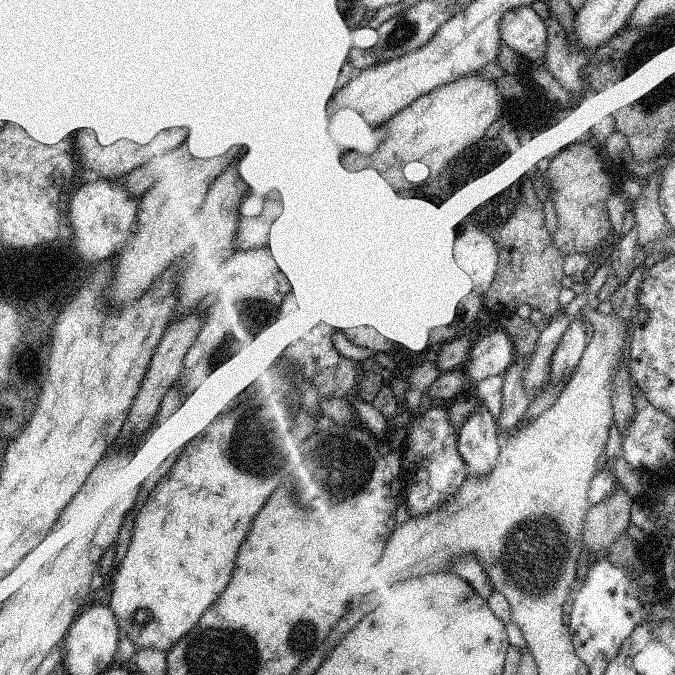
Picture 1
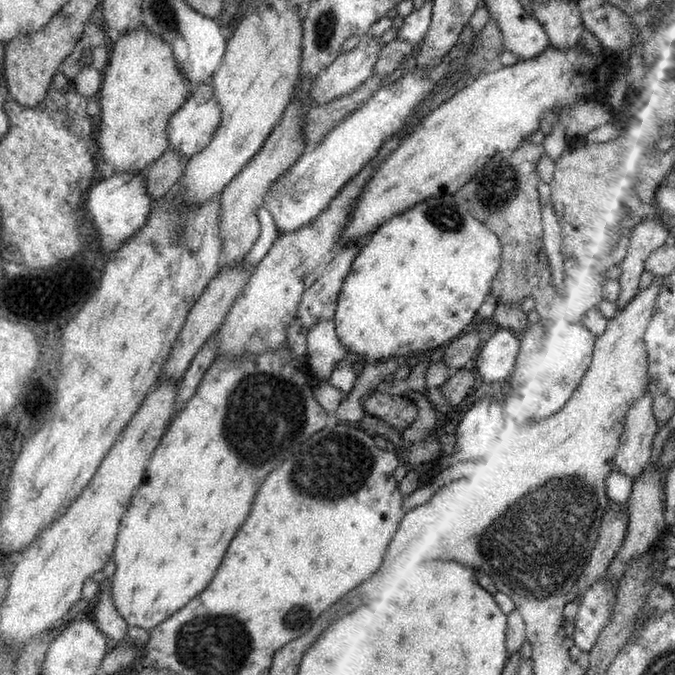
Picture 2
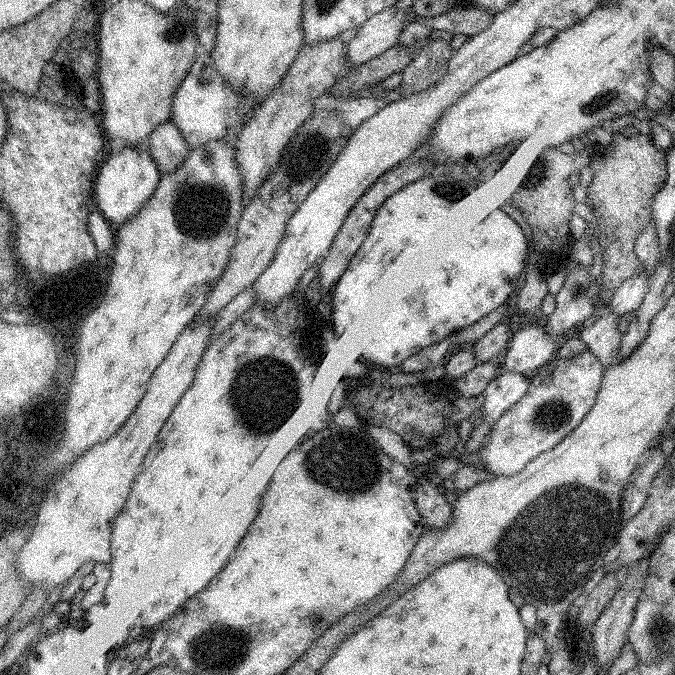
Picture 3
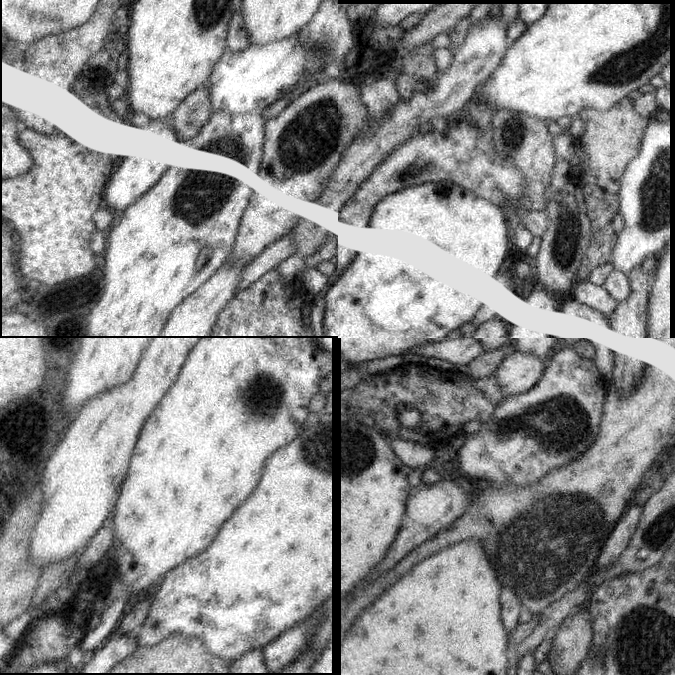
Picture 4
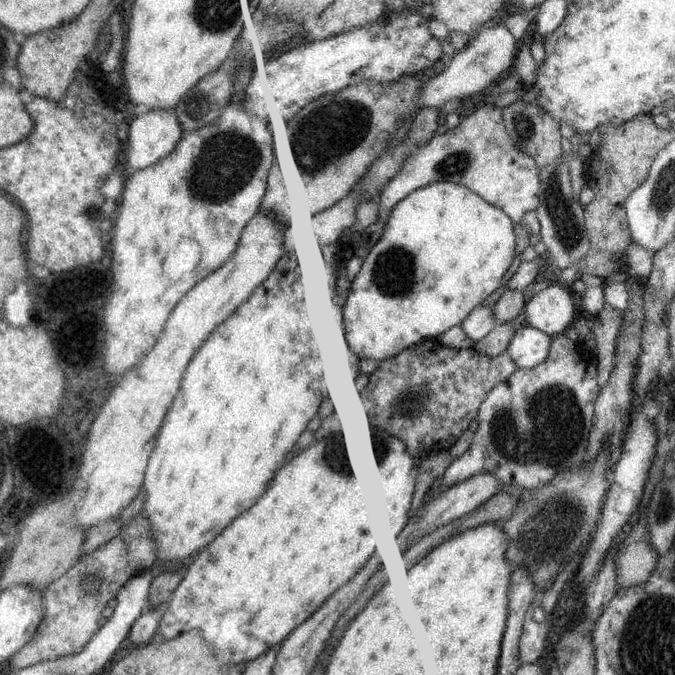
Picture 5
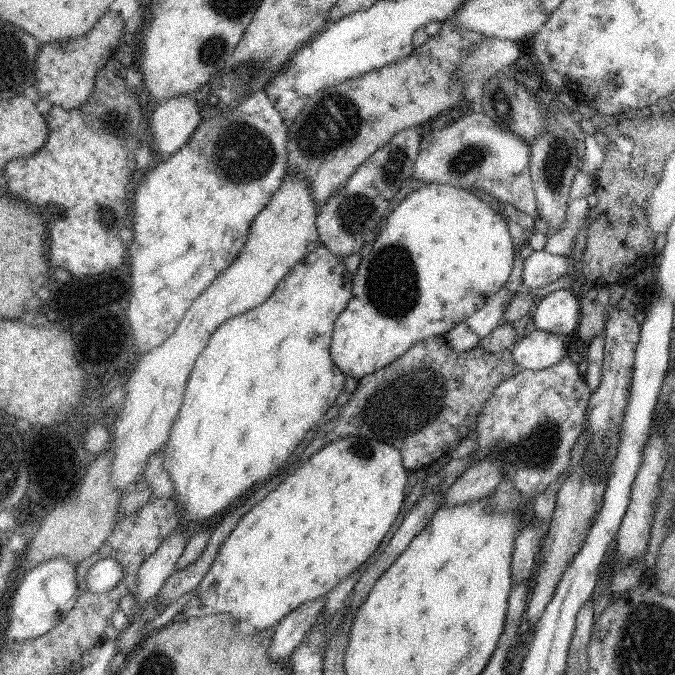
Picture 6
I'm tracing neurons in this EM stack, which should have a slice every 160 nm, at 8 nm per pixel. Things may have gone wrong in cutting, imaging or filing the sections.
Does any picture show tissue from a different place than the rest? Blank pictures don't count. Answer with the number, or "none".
none

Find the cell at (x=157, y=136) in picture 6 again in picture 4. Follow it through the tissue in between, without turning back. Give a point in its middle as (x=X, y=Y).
(x=139, y=172)

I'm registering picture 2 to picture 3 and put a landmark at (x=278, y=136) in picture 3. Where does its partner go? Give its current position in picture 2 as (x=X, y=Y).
(x=289, y=140)

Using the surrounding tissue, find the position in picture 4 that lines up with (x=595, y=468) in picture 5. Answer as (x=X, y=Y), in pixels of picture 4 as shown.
(x=598, y=489)

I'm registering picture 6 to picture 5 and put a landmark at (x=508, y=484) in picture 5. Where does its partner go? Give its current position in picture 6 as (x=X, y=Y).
(x=497, y=489)

